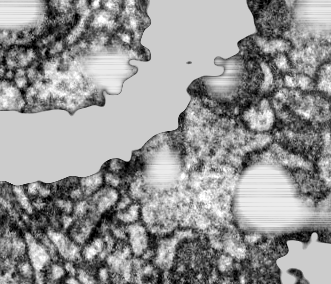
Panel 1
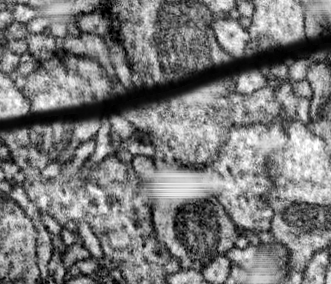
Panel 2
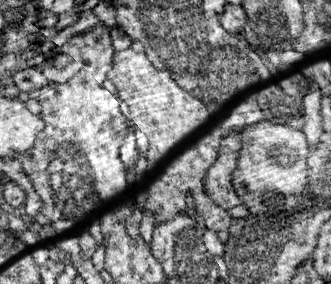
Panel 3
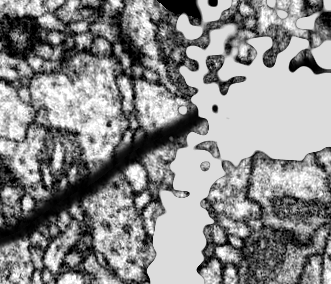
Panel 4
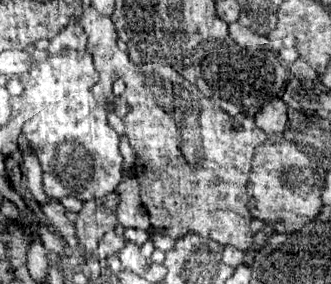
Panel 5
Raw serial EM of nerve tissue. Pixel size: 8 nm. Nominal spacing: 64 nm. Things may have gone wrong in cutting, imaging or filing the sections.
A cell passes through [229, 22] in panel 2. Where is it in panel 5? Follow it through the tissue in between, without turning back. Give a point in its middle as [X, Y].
[229, 10]

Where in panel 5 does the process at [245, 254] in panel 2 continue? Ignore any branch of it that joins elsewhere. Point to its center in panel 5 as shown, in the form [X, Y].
[232, 256]

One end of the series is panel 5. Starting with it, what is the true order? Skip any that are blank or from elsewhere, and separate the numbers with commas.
5, 1, 3, 4, 2

